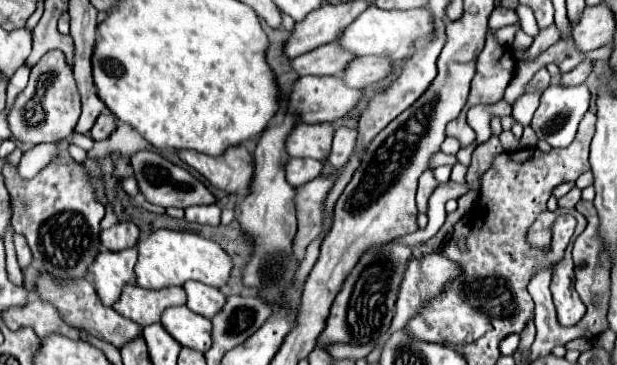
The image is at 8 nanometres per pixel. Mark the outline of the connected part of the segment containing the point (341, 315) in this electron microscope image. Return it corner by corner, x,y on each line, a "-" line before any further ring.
381,243
369,247
353,271
345,277
341,291
337,293
325,329
319,335
317,347
325,349
333,343
347,343
347,345
367,345
381,335
387,333
391,327
391,319
395,313
395,301
399,295
399,285
405,275
405,267
411,259
411,249
401,243

